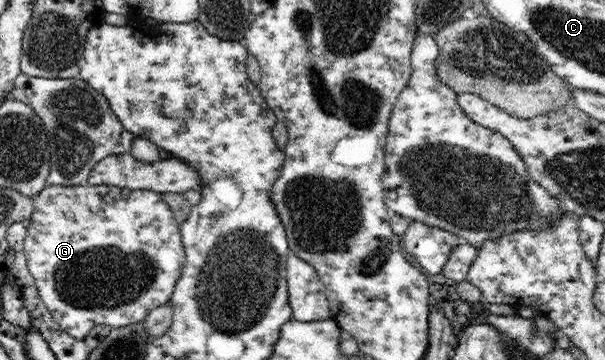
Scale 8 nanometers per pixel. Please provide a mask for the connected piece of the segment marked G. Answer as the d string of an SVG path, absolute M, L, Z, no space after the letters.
M63 184L46 185L40 194L33 199L33 211L30 218L25 223L27 226L26 237L24 238L23 250L27 259L27 266L35 279L40 297L45 306L50 310L52 317L58 322L58 325L73 338L84 339L94 328L99 325L105 325L110 328L126 327L135 325L146 319L148 313L167 301L171 301L176 282L182 275L185 262L185 249L181 240L181 229L179 221L176 221L175 213L171 207L164 202L163 195L150 188L140 188L128 190L114 186L97 185L70 185Z

